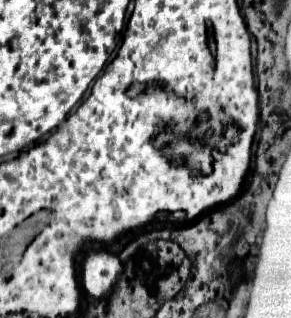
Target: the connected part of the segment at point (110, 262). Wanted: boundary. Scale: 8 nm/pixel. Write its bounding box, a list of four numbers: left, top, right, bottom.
[80,250,122,298]

